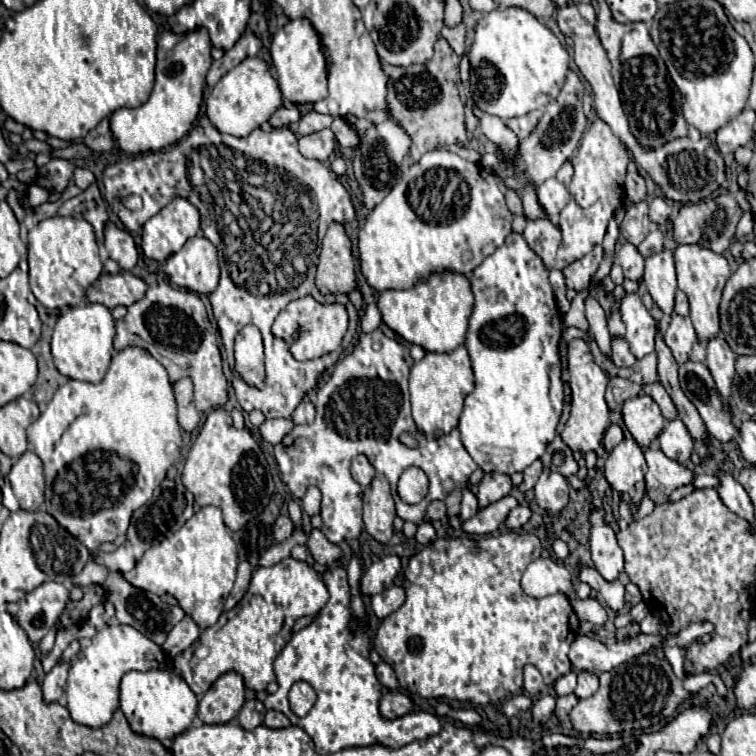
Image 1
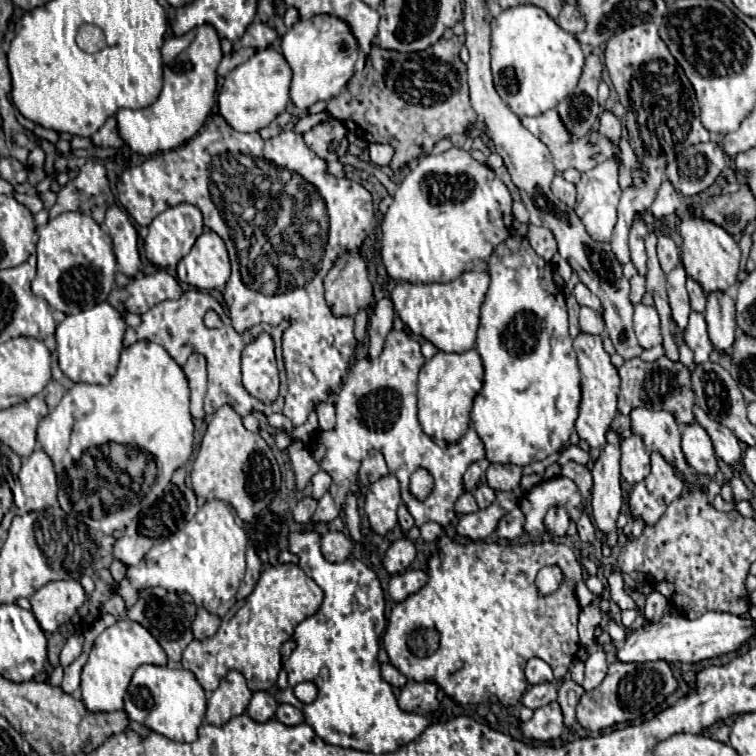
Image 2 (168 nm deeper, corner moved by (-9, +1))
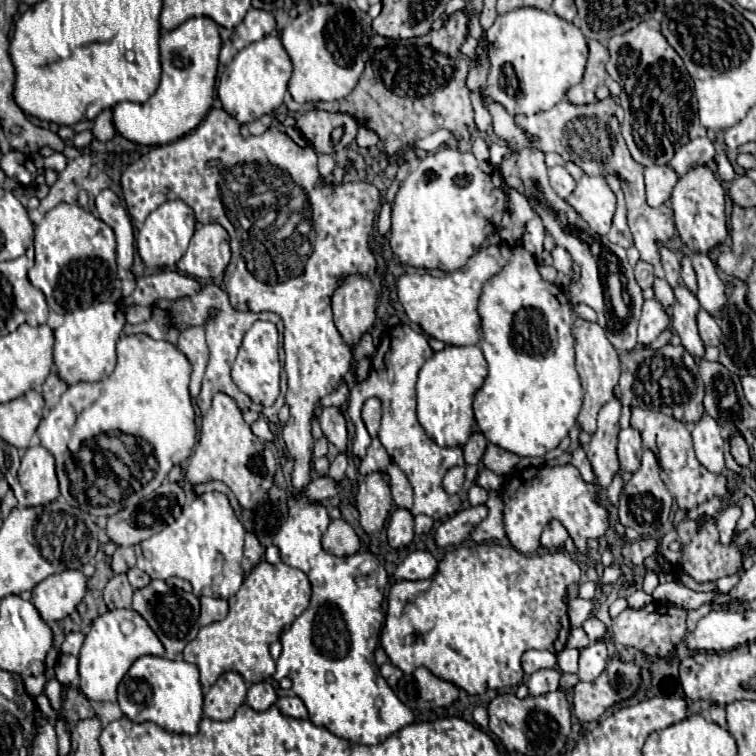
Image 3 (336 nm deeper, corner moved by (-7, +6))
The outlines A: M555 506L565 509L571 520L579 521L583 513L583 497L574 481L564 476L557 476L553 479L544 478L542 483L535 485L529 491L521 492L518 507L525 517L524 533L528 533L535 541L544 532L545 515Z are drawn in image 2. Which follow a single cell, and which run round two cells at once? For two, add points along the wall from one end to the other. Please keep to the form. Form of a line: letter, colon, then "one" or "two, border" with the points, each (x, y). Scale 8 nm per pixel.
A: one

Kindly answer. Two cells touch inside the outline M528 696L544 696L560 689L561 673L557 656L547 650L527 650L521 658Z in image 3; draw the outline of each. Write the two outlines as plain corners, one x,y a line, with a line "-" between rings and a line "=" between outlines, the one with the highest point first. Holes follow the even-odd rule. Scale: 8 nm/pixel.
527,650
521,658
522,670
525,677
543,669
558,669
557,656
547,650
=
543,669
525,677
524,683
528,690
528,696
544,696
560,689
561,673
559,669

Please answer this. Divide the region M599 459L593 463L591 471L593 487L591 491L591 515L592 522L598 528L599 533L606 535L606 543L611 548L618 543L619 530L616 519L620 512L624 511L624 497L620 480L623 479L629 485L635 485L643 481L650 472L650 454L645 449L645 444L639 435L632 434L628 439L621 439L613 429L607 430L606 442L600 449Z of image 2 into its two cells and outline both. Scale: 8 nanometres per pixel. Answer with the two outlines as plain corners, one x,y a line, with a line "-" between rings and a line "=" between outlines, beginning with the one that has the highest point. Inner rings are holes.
613,429
607,430
605,445
600,449
599,459
593,463
593,470
591,471
593,478
592,499
590,502
592,522
598,528
599,533
606,535
606,543
611,548
618,543
617,536
619,535
619,530
616,526
616,519
620,512
624,511
625,494
622,492
620,485
622,478
620,473
621,440
620,436
=
639,435
620,441
620,473
629,485
643,481
650,472
650,454

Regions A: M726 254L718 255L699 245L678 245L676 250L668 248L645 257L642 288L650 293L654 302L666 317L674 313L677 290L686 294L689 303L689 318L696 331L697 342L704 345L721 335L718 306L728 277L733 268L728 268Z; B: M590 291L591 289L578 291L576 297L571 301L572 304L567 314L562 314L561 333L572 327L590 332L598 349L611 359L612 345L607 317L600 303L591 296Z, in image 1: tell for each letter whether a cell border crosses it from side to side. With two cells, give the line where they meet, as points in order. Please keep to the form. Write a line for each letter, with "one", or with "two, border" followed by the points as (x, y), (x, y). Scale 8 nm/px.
A: two, border (673, 250), (674, 270), (677, 289)
B: two, border (590, 294), (584, 302), (585, 318), (588, 322), (589, 331)

